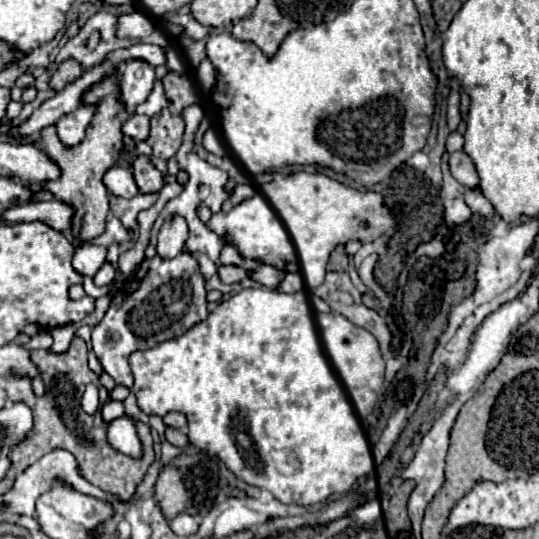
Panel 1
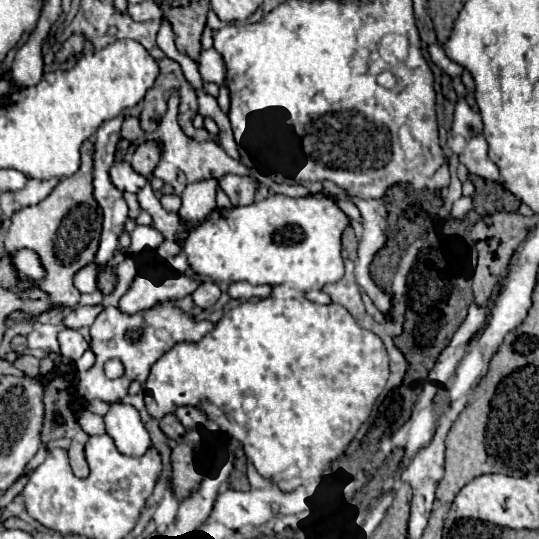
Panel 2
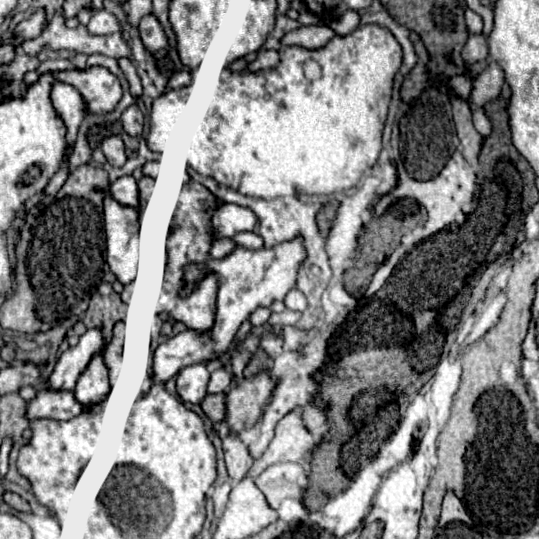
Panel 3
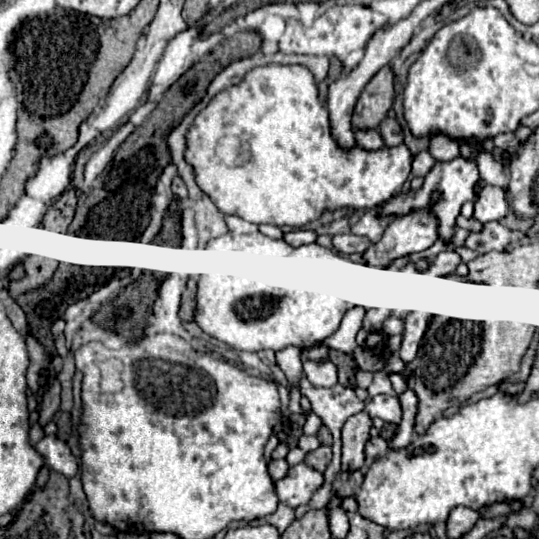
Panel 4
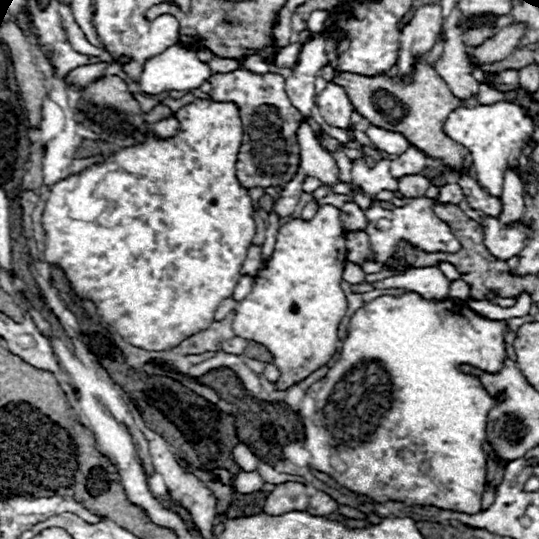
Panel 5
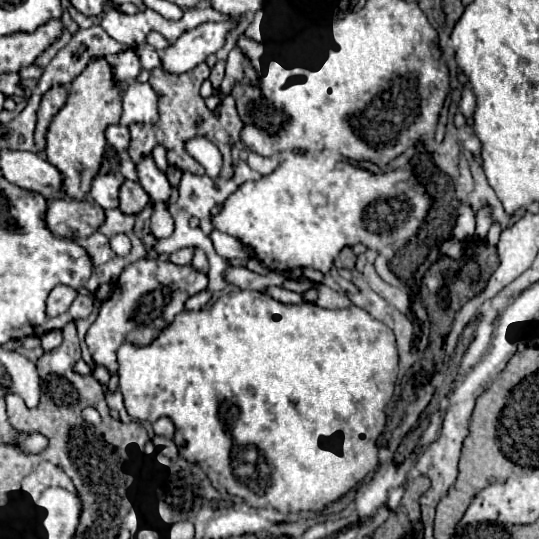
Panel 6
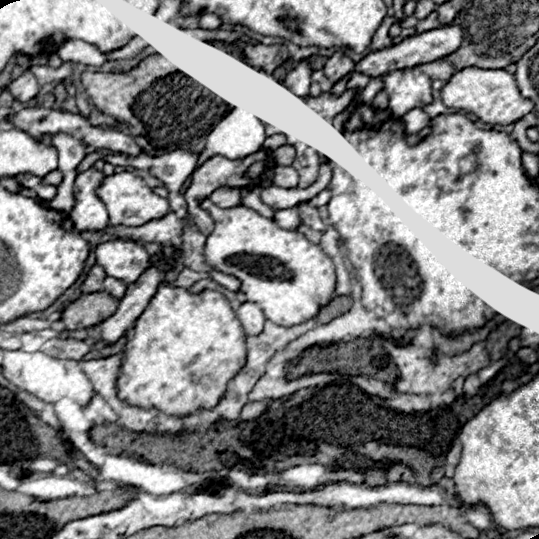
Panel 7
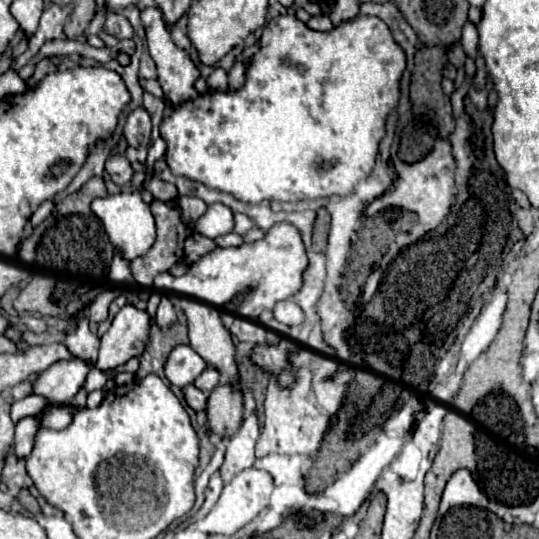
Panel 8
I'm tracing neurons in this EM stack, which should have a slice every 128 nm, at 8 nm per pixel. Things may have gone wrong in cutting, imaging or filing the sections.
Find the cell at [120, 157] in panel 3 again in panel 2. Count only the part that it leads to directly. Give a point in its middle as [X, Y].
[122, 176]

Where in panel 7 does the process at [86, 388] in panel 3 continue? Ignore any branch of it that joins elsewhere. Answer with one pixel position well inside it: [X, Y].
[129, 200]

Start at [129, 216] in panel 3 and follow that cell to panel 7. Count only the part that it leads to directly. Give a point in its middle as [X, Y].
[171, 169]

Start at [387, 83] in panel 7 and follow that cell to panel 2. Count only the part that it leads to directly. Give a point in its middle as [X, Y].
[211, 65]

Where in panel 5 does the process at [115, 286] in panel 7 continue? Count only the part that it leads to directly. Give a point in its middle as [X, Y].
[167, 128]

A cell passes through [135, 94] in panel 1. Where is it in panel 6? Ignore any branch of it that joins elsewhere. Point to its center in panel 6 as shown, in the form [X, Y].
[128, 68]

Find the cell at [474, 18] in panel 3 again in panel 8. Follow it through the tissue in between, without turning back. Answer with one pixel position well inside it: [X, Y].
[470, 38]

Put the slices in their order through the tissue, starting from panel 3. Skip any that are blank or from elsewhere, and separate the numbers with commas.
3, 8, 7, 4, 2, 5, 1, 6

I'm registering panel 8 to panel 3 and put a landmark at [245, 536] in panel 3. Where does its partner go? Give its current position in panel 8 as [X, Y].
[238, 523]

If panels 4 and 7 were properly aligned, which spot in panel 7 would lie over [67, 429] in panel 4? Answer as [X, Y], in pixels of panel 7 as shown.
[505, 336]

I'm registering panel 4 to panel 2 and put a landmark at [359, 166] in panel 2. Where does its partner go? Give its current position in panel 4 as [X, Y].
[160, 367]

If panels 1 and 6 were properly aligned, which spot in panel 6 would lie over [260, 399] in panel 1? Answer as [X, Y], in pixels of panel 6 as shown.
[251, 404]

